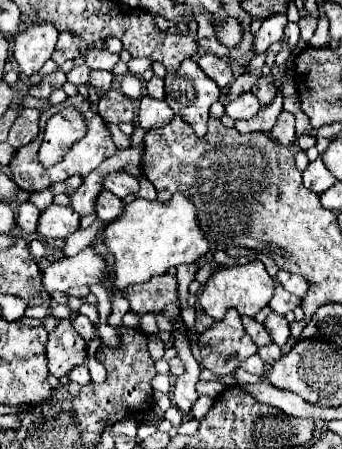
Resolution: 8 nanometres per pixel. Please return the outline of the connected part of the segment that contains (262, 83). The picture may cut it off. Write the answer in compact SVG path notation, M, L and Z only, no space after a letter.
M259 76L257 84L251 88L251 92L261 100L261 106L267 106L267 104L275 98L277 88L275 88L275 84L273 84L273 82L269 82L265 76Z

